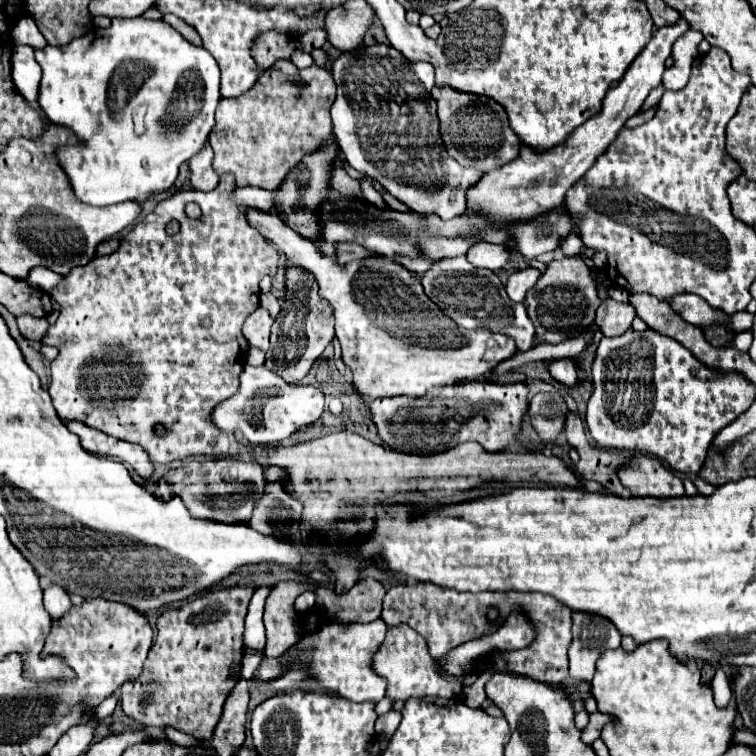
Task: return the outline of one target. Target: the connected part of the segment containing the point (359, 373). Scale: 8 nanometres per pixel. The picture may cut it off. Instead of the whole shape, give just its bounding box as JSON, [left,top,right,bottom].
[247,209,517,401]

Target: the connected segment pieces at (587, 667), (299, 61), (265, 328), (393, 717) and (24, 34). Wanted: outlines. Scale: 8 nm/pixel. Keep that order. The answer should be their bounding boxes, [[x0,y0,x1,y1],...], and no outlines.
[[569,613,621,681],[291,49,313,69],[243,307,275,351],[375,710,401,741],[10,16,47,49]]

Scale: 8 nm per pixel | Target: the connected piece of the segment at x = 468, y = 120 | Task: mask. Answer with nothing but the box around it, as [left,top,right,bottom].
[431,87,521,173]

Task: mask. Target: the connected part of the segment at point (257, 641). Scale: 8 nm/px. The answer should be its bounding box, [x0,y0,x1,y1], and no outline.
[245,587,269,653]

